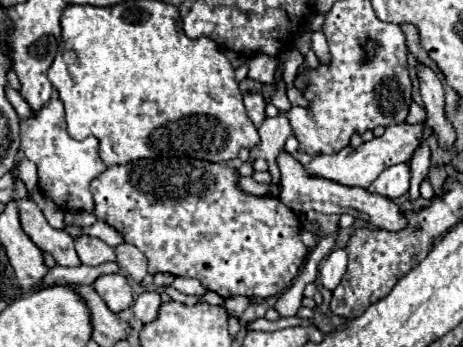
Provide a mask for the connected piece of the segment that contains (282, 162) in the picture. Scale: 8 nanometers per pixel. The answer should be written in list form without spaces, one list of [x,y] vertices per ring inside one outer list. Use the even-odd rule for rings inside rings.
[[[286,151],[280,153],[278,165],[280,165],[280,173],[282,173],[280,201],[294,213],[308,213],[308,211],[336,213],[336,215],[350,213],[352,217],[364,219],[364,221],[372,223],[374,227],[386,229],[386,231],[402,231],[408,225],[400,207],[392,199],[384,199],[382,195],[372,195],[362,187],[344,187],[340,183],[328,183],[328,179],[308,179],[308,175],[304,175],[304,167],[296,159],[292,159],[292,155]]]

